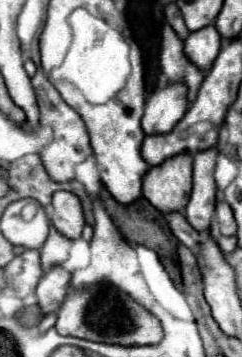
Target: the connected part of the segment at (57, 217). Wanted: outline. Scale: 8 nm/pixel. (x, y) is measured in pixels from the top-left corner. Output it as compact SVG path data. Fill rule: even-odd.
M57 191L53 193L51 205L53 205L53 215L51 215L53 227L71 241L81 239L81 231L85 225L81 201L69 191Z

